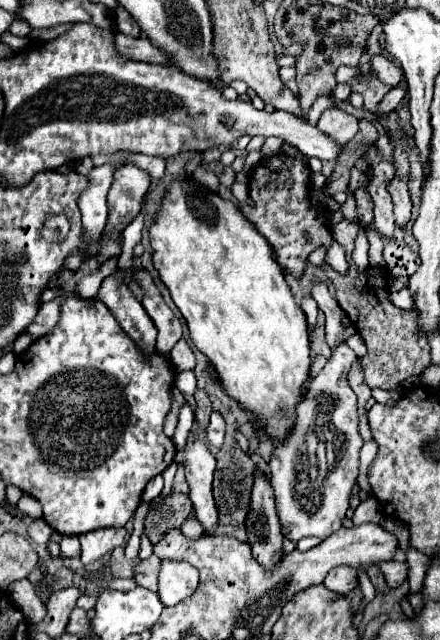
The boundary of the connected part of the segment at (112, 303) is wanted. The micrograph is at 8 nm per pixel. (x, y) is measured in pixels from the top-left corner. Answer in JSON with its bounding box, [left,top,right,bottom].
[96,275,156,351]

